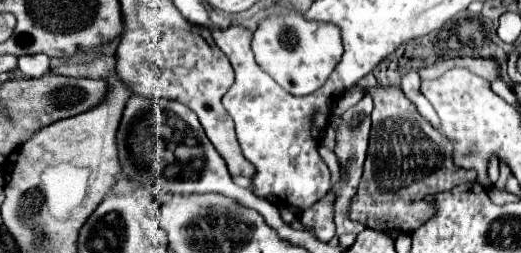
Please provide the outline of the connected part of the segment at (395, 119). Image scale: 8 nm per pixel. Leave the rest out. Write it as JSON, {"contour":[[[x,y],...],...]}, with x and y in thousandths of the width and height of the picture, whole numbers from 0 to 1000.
{"contour":[[[716,344],[701,360],[720,407],[716,502],[697,692],[670,802],[670,866],[693,874],[720,913],[770,905],[774,921],[793,921],[831,850],[831,818],[812,779],[912,715],[912,676],[869,652],[866,565],[823,486],[804,486],[804,447],[770,344]]]}

